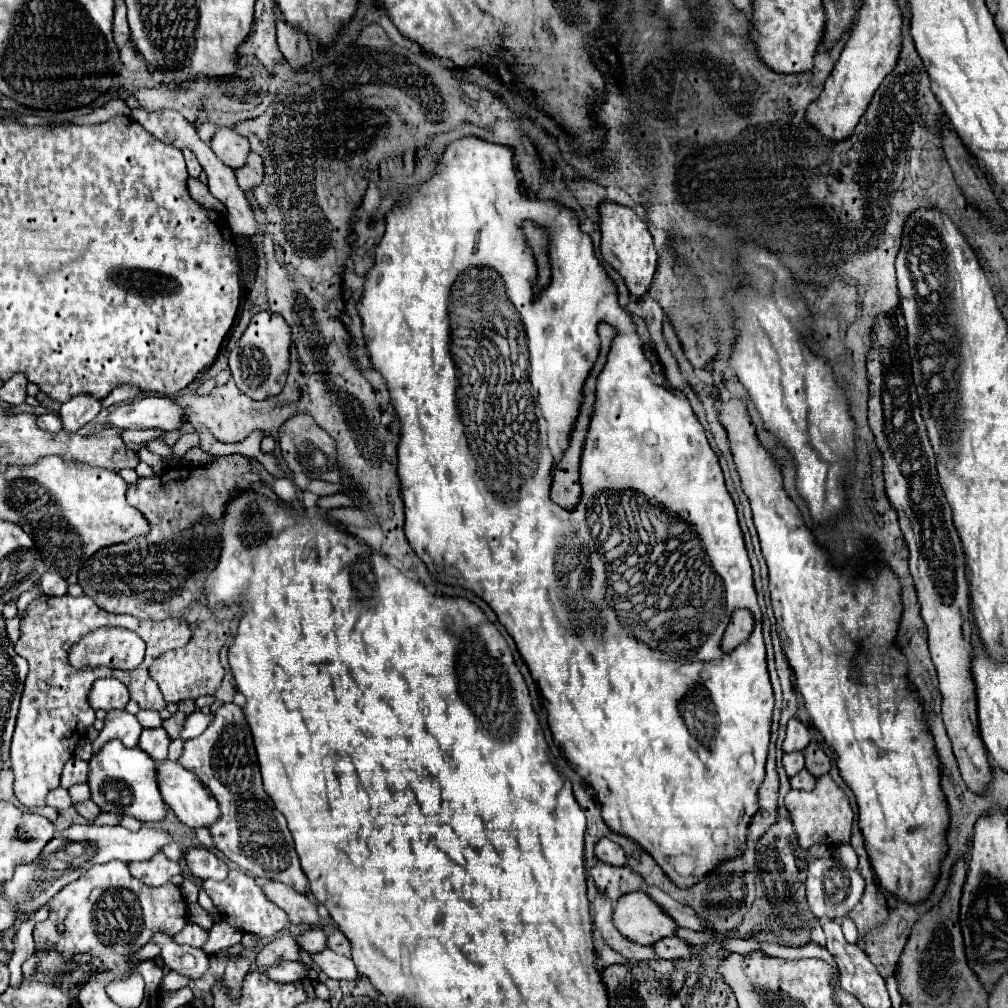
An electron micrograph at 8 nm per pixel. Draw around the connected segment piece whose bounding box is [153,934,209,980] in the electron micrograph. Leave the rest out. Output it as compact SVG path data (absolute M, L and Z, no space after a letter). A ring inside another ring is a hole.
M157 934L157 936L153 936L153 940L163 948L161 950L161 960L171 970L175 970L183 976L189 976L193 980L201 978L207 972L209 956L201 948L179 946L171 936L165 936L165 934ZM205 960L207 960L207 968L205 968Z

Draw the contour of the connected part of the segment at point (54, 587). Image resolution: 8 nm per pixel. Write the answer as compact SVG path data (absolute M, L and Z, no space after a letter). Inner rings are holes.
M47 572L43 578L41 578L41 588L47 596L65 596L67 594L67 580L61 578L59 574L53 574L53 572Z

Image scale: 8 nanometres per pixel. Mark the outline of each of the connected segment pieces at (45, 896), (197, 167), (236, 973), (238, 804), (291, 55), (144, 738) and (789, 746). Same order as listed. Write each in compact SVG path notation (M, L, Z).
M19 864L15 876L3 884L3 896L19 906L19 920L29 920L39 908L43 908L65 884L77 880L83 868L47 870L31 864Z
M183 150L183 156L185 156L185 162L187 162L187 170L189 170L189 176L191 178L199 178L199 174L203 172L203 168L201 168L201 164L199 164L199 160L193 156L193 152L191 150Z
M239 956L239 958L235 958L235 960L231 960L231 962L227 964L225 984L229 986L229 994L231 994L233 1000L239 998L239 986L241 986L241 982L243 982L243 976L249 972L249 964L251 964L251 962L249 962L247 958L243 958L243 956Z
M221 704L207 730L183 744L179 764L195 772L221 806L219 822L209 828L217 848L237 864L241 872L283 882L305 894L307 876L299 864L285 816L273 806L273 800L263 790L253 736L243 710L235 704Z
M275 10L275 14L277 14L279 50L283 52L287 64L291 66L291 70L303 70L313 60L313 50L309 46L307 36L303 32L297 32L295 28L291 28L287 22L283 22L279 10Z
M153 728L153 730L145 730L139 738L139 748L143 752L147 752L151 758L155 758L157 762L167 758L167 746L169 746L169 736L163 728Z
M791 718L787 724L787 736L783 742L783 750L785 752L793 752L793 750L803 750L809 744L811 736L809 736L809 728L799 720L799 718Z

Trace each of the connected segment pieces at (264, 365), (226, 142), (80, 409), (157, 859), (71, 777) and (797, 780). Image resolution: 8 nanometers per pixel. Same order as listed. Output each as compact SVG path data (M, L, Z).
M271 312L255 314L247 330L243 332L241 340L237 342L235 350L231 350L229 354L229 368L239 390L243 390L249 398L257 402L277 396L283 390L289 372L289 346L291 346L289 324L285 324L281 316Z
M219 126L215 138L211 140L211 148L215 152L215 156L229 168L237 170L243 168L247 164L247 156L251 152L249 148L249 140L239 136L235 130L231 128L223 128Z
M81 394L81 396L75 396L69 402L65 402L61 406L59 416L61 416L61 422L63 422L65 430L69 430L69 432L75 430L77 432L87 422L91 422L99 412L101 412L101 402L93 396Z
M157 852L157 856L151 856L143 862L131 862L129 864L131 876L141 880L147 886L161 886L171 880L171 876L179 874L181 868L177 862L169 860L163 852Z
M71 758L65 768L63 768L63 774L61 774L61 786L63 788L71 788L75 784L81 784L81 782L87 782L87 776L89 776L89 764L85 760L79 760L79 758Z
M803 768L797 776L791 778L791 788L795 788L795 790L813 790L815 782L817 782L815 776L811 776L811 772L807 768Z

